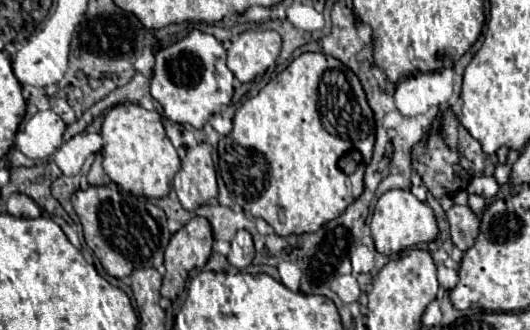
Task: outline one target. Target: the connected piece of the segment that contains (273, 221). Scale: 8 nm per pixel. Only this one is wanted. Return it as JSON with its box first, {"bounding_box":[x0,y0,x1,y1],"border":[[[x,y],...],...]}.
{"bounding_box":[219,52,375,236],"border":[[[305,52],[257,96],[241,104],[229,138],[229,146],[219,146],[219,170],[233,202],[251,216],[263,218],[279,236],[289,236],[319,230],[361,194],[363,172],[373,154],[375,122],[359,78],[333,56]]]}

